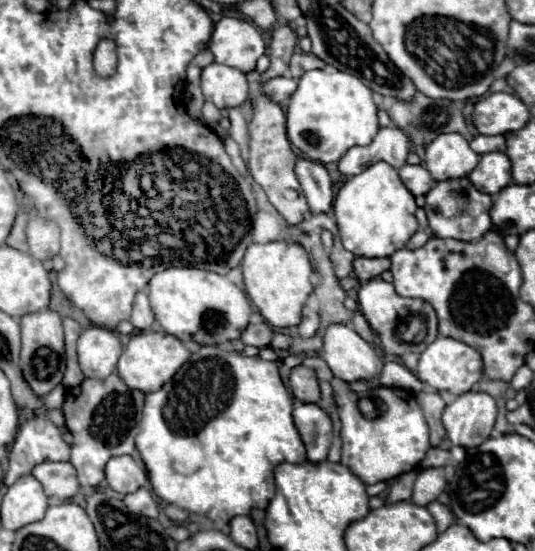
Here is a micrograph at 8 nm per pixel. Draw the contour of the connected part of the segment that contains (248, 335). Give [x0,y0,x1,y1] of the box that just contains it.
[242,324,274,348]

